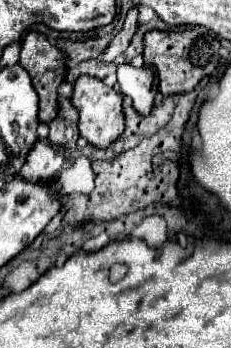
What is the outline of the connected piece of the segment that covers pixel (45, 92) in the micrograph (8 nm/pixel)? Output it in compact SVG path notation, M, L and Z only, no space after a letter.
M30 32L22 40L18 64L26 68L32 78L32 86L40 96L40 122L50 122L58 114L56 88L66 78L66 56L54 48L42 34Z

